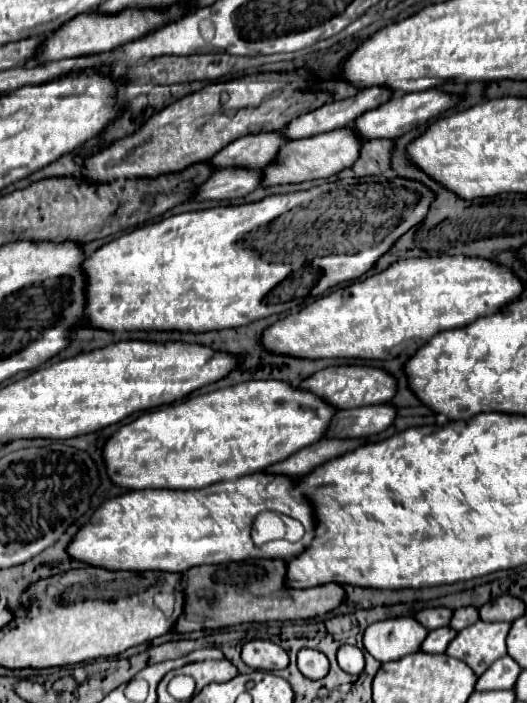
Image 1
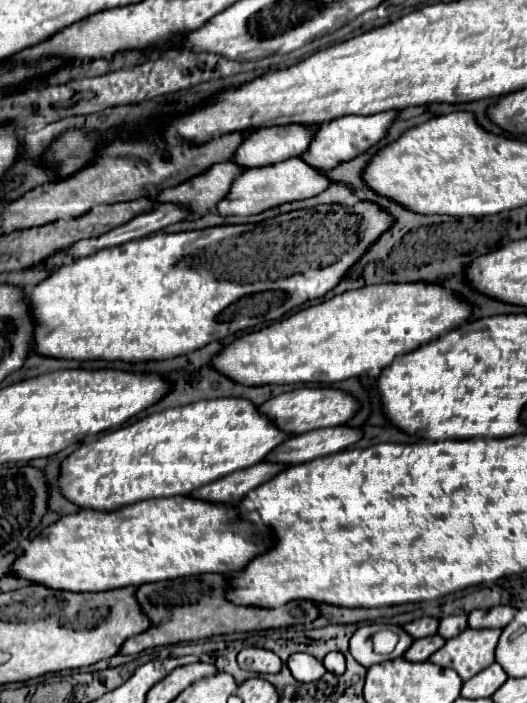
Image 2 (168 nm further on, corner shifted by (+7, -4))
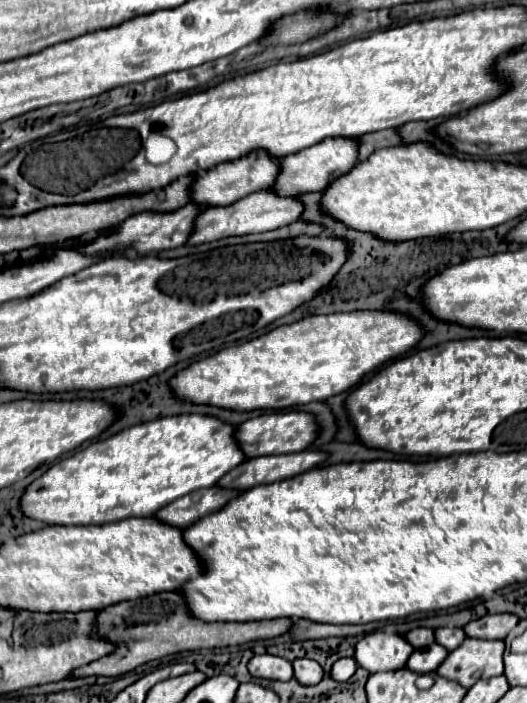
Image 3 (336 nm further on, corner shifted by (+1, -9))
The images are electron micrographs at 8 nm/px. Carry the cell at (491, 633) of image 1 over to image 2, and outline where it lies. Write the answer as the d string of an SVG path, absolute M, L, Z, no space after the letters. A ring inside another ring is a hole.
M464 629L464 633L458 637L446 641L446 645L430 657L430 663L450 667L460 675L462 681L468 681L494 663L498 637L500 629Z

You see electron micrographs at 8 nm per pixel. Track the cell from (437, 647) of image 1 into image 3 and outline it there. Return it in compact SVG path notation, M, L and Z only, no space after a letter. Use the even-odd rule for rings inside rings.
M434 642L428 648L414 650L414 654L410 656L406 668L410 668L412 672L418 672L418 674L428 674L428 672L434 672L444 662L446 656L448 656L448 650Z

